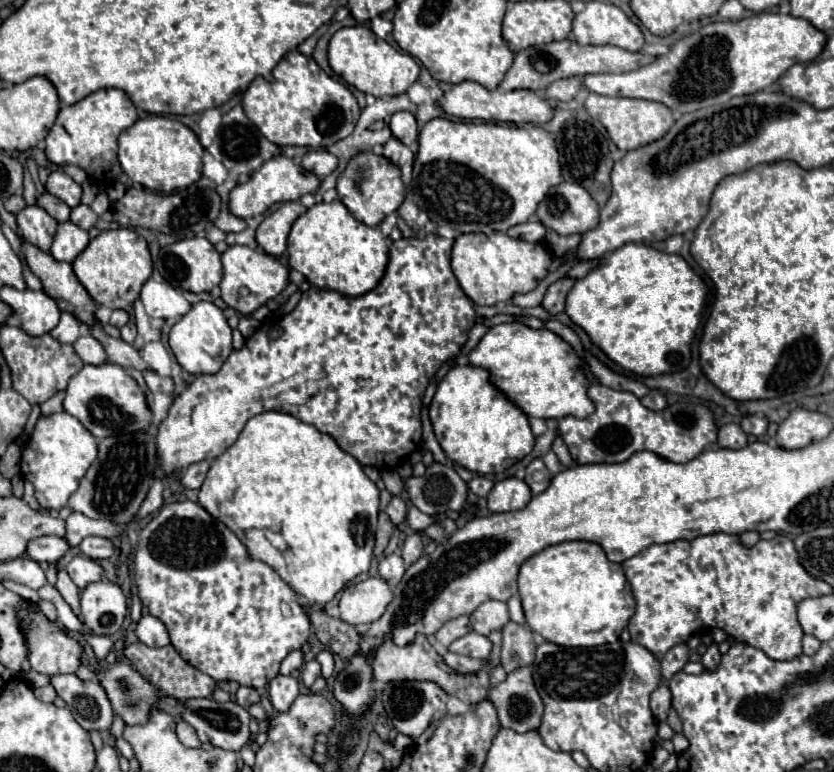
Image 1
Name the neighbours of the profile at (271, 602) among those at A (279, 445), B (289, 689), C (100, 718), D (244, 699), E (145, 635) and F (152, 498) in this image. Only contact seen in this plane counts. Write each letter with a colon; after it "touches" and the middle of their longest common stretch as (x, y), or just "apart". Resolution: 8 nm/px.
A: touches (244, 546)
B: touches (272, 678)
C: apart
D: touches (249, 686)
E: touches (162, 623)
F: touches (157, 511)

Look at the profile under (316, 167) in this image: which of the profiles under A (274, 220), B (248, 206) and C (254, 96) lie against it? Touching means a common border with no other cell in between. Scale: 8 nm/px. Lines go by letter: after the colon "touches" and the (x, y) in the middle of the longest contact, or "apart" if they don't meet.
A: apart
B: touches (309, 172)
C: touches (318, 148)

